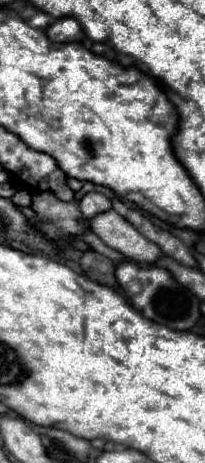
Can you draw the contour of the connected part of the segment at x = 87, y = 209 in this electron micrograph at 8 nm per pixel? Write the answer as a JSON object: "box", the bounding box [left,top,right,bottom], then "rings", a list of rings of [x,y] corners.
{"box":[79,192,111,220],"rings":[[[87,192],[87,194],[81,198],[79,208],[81,208],[83,216],[89,220],[89,218],[101,214],[101,212],[111,210],[111,200],[109,200],[105,194],[101,194],[101,192]]]}

